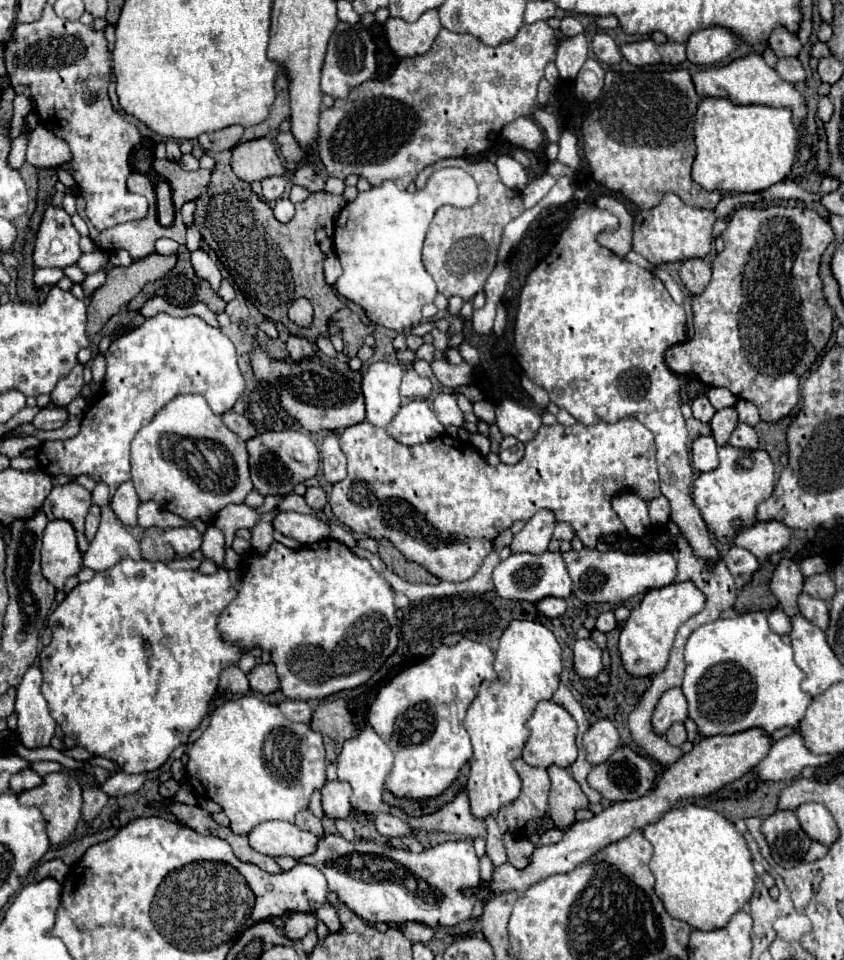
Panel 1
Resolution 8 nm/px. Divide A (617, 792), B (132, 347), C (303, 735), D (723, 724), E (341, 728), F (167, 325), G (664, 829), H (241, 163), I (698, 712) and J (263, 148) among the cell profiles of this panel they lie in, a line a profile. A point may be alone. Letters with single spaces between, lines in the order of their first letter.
A
B F
C
D I
E
G
H J

